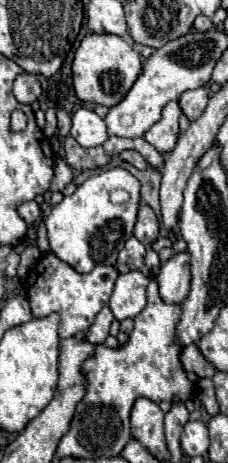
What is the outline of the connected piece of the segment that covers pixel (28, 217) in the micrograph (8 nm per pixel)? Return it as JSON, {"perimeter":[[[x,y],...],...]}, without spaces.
{"perimeter":[[[25,202],[25,204],[21,204],[17,210],[19,210],[21,218],[23,218],[27,224],[35,224],[35,226],[37,226],[37,224],[39,224],[39,220],[43,218],[37,202]]]}

